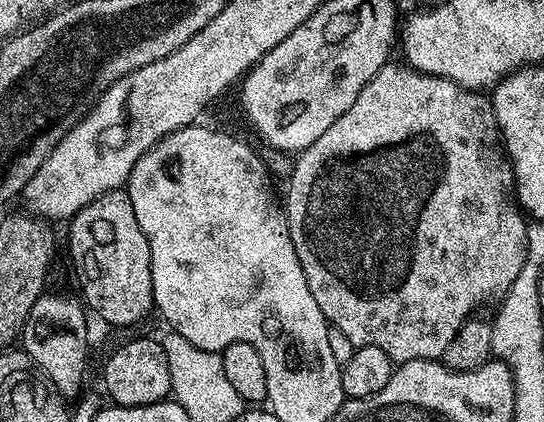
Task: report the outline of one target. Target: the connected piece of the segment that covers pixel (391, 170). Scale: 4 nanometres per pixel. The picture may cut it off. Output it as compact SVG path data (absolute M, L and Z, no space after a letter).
M388 62L381 70L377 70L377 74L365 86L365 90L361 90L361 94L357 94L357 102L353 102L353 106L349 106L349 110L345 110L345 114L341 114L341 118L337 118L337 122L333 122L333 126L329 126L329 130L325 130L325 134L321 134L321 138L317 138L317 142L313 142L313 146L304 148L298 153L299 160L290 169L291 177L287 180L287 200L285 196L285 211L287 213L287 225L289 226L289 234L293 238L293 250L297 250L297 262L301 262L301 270L305 270L305 282L309 282L309 291L313 293L313 299L317 301L317 306L321 306L321 314L325 314L328 325L330 327L341 330L341 334L345 334L345 338L349 338L349 342L354 344L356 348L361 346L378 346L380 350L385 350L385 354L389 354L389 358L393 362L402 362L405 360L439 360L443 355L445 346L449 346L449 342L453 342L453 338L457 334L457 330L461 330L461 326L466 320L472 319L474 308L479 308L482 304L498 301L509 290L509 286L513 286L513 282L517 282L517 274L521 274L521 266L525 266L527 261L527 230L528 221L525 219L525 213L519 206L518 200L515 198L515 172L511 168L511 161L507 158L507 149L503 146L503 141L499 134L499 123L495 117L495 111L491 105L490 99L482 91L466 88L457 82L453 82L449 78L441 78L440 76L430 76L424 72L419 72L416 68L408 66L406 63Z

